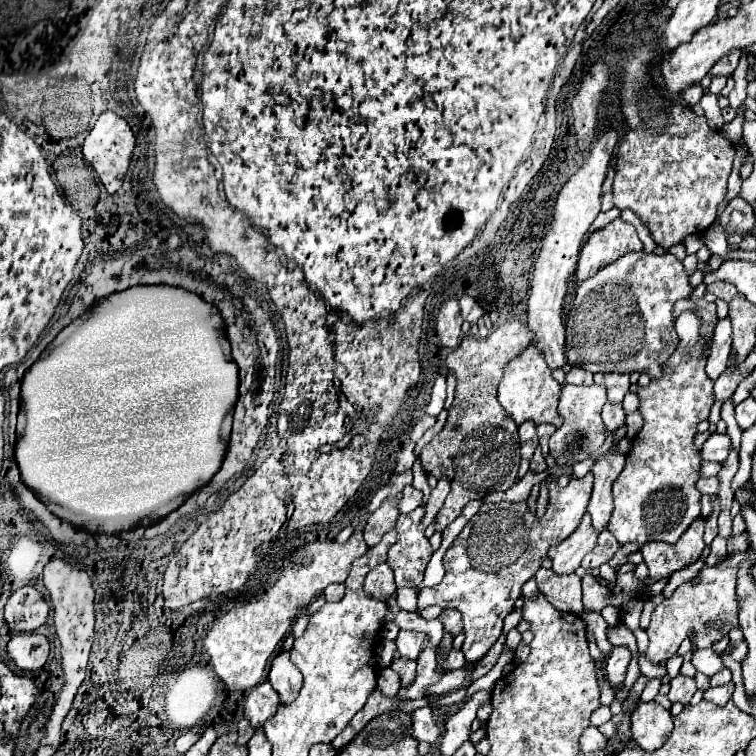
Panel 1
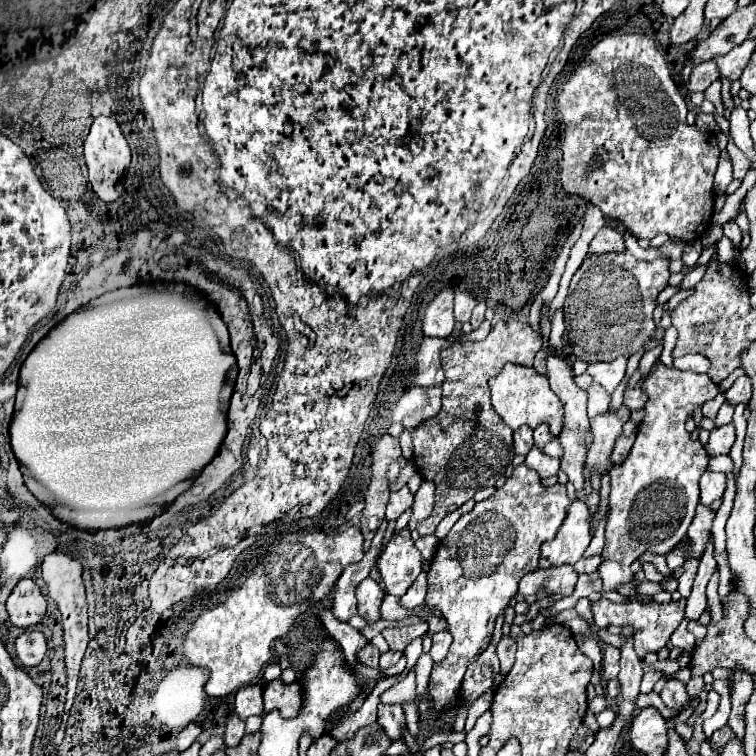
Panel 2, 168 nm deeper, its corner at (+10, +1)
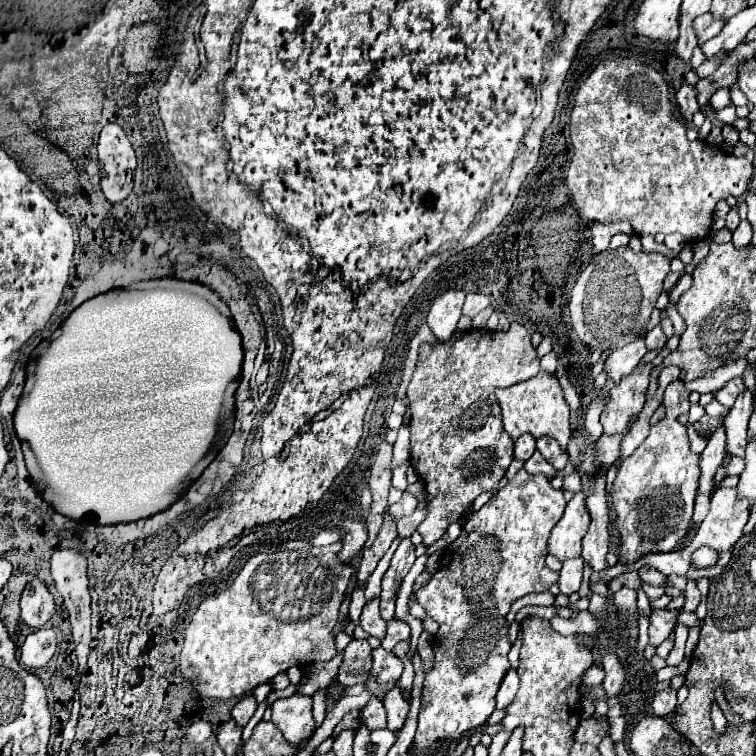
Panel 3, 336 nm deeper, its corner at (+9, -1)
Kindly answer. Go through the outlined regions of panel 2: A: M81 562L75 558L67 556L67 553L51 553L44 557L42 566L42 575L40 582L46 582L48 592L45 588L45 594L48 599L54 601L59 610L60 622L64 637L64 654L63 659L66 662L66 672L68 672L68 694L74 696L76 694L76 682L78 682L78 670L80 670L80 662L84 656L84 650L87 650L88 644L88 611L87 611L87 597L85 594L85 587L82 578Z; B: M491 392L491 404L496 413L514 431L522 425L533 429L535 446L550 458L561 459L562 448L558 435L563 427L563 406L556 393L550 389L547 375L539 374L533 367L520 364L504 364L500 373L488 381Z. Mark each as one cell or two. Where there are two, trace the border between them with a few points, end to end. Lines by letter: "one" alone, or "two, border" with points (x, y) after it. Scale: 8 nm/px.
A: one
B: two, border (533, 429), (539, 424), (546, 424), (556, 437)

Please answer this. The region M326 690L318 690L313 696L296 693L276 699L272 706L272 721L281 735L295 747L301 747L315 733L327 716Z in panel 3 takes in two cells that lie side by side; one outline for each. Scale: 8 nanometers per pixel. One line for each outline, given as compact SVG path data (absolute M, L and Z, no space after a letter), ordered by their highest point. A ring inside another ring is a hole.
M321 689L318 690L313 696L311 696L312 700L312 713L313 719L315 720L315 725L318 727L321 726L322 722L324 722L324 719L327 716L327 708L326 708L326 702L325 697L326 696L326 690Z
M296 693L276 699L272 706L272 721L281 735L295 747L301 747L315 733L317 725L313 719L312 700L309 695Z

